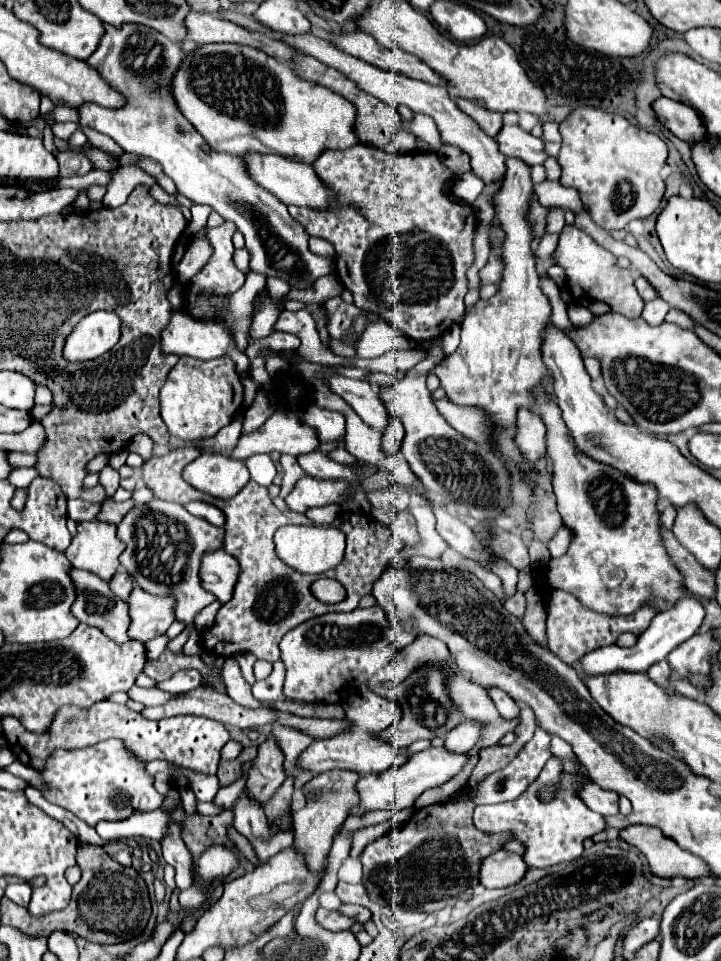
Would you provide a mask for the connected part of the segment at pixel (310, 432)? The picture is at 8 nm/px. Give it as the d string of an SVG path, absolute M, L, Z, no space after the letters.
M277 410L257 432L243 434L231 456L245 460L253 454L269 454L273 450L281 454L301 456L317 450L319 444L321 442L317 440L315 428L305 426L305 422L291 410Z

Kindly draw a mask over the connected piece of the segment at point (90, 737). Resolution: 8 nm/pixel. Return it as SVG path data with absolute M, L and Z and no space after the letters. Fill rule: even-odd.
M107 700L93 704L89 710L63 706L57 712L51 730L47 734L33 734L25 730L21 722L15 720L13 716L5 716L1 722L11 752L17 756L17 760L37 770L43 768L45 758L53 752L53 748L85 748L107 738L123 738L127 748L131 748L143 762L163 758L203 774L217 774L221 748L229 742L229 732L221 722L201 716L171 716L163 720L147 720L139 712L127 710L127 706L113 704Z

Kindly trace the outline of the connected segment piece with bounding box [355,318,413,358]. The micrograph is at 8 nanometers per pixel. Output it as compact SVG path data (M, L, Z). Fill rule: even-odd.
M379 318L375 324L369 324L365 328L355 350L359 358L377 358L391 350L409 350L409 348L413 348L413 342L391 324L385 324L383 318Z

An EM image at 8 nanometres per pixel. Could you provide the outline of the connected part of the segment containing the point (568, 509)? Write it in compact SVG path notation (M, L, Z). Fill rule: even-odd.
M551 396L537 398L541 420L547 426L545 438L547 454L553 462L553 492L557 496L557 508L565 528L569 528L573 534L569 550L561 558L549 560L541 570L541 576L545 572L545 578L551 588L561 588L577 596L577 600L583 606L603 614L633 614L645 604L653 606L657 612L673 608L673 604L677 604L677 600L683 596L685 582L681 572L677 572L673 560L669 560L665 546L661 544L657 488L653 488L653 484L641 484L637 480L631 480L629 476L617 472L615 468L609 468L607 464L595 462L589 456L581 456L581 452L573 446L573 440L561 418L561 410L555 404L555 398Z

